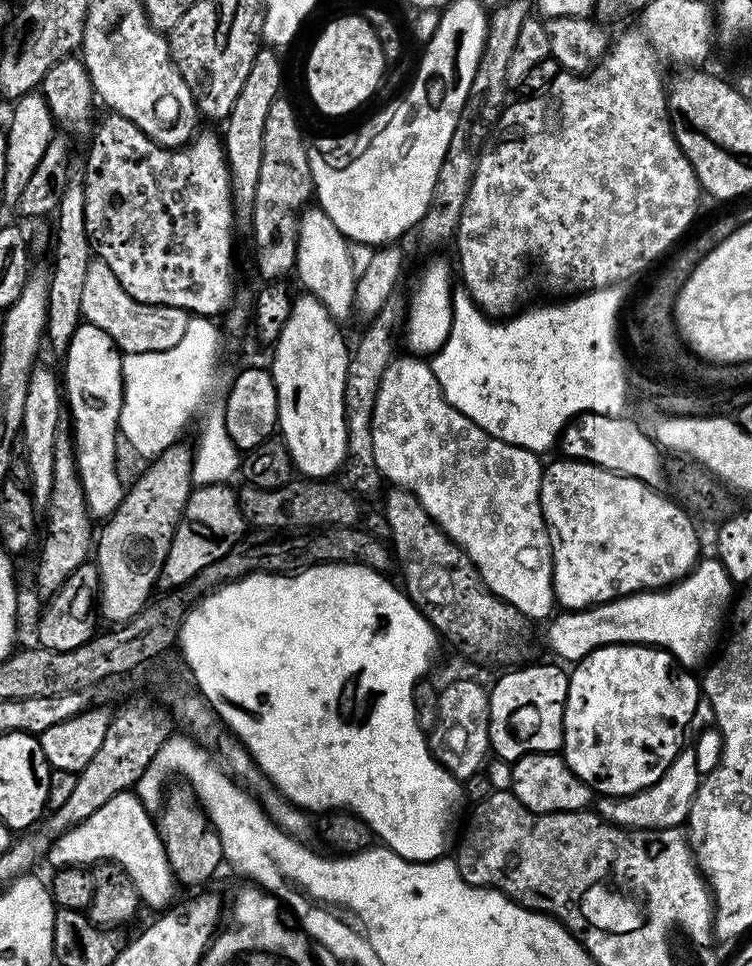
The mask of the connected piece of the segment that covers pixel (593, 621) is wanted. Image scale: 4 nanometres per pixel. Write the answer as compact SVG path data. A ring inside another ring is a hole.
M719 558L701 559L687 576L663 590L633 592L607 604L557 615L547 625L548 644L561 656L561 661L578 662L605 644L643 644L671 652L685 666L700 664L707 658L708 647L715 642L724 611L732 600L732 582L734 576L725 570Z

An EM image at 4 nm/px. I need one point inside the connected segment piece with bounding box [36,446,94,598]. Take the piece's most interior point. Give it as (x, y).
(69, 540)

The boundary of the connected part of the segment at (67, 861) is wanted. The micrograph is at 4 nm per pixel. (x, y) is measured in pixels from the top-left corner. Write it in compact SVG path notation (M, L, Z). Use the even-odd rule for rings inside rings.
M132 790L120 792L114 798L110 798L110 802L106 802L106 806L102 806L102 810L94 810L94 814L90 814L90 818L86 818L80 824L73 824L63 836L58 836L52 841L46 860L47 863L52 863L53 869L56 870L67 869L69 866L84 866L82 864L95 866L101 862L115 865L132 880L139 899L145 905L148 903L152 908L164 910L173 903L171 902L172 895L175 894L176 888L178 889L178 884L173 877L170 862L166 858L166 850L160 837L157 821L144 809L143 802L135 796L136 794Z

